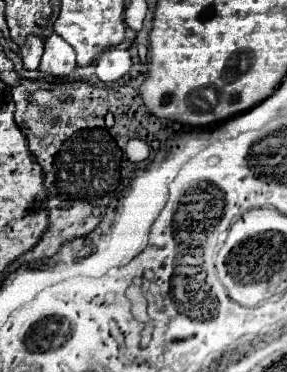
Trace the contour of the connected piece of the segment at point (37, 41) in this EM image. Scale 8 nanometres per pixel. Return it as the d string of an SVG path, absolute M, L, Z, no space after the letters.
M27 36L27 42L21 46L21 58L23 58L23 68L25 70L37 70L41 62L41 52L43 52L43 40L37 36Z

